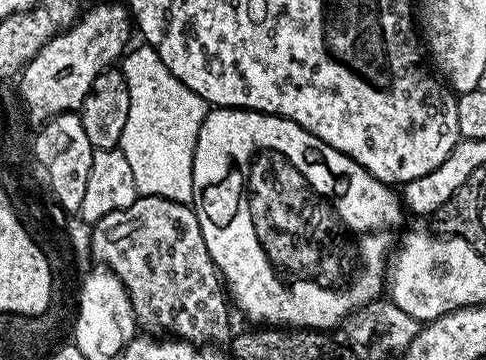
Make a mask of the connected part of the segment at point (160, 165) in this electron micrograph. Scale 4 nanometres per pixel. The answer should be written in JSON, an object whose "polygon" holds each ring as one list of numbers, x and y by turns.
{"polygon":[[134,46,119,63,127,81,127,93,131,93,131,109,127,109,127,125,123,125,119,150,127,157,127,165,131,165,138,196,154,195,192,204,193,154,199,129,211,107,173,76,153,47,140,46]]}

